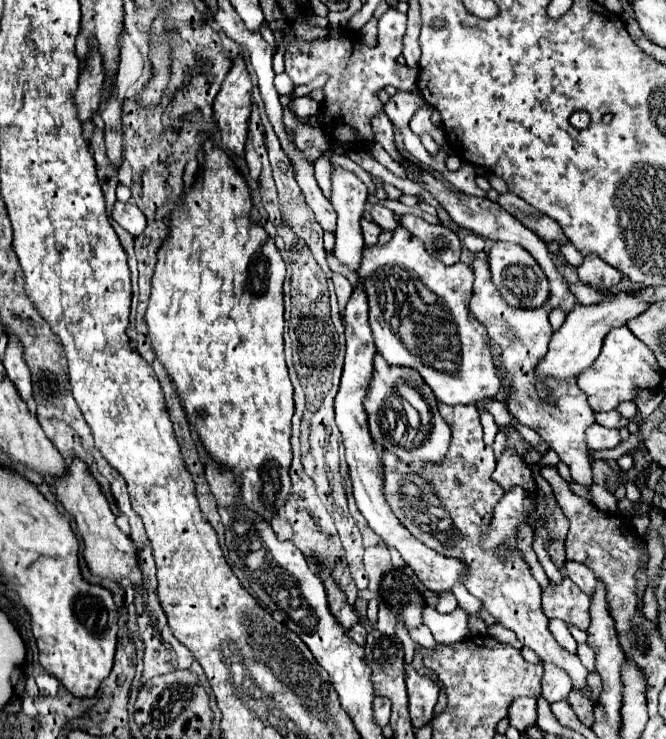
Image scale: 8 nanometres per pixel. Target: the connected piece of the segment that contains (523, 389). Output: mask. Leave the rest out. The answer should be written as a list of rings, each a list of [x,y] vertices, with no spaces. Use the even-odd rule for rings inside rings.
[[[476,258],[473,262],[474,271],[474,296],[470,300],[470,312],[474,318],[486,326],[488,336],[496,340],[502,346],[502,372],[510,376],[512,388],[510,388],[510,400],[508,408],[510,414],[524,426],[530,426],[534,432],[540,434],[540,438],[560,456],[562,462],[568,464],[570,476],[574,482],[590,488],[592,486],[592,468],[588,458],[588,446],[584,440],[584,432],[588,426],[594,424],[594,410],[588,406],[588,400],[584,392],[580,392],[576,378],[572,380],[548,380],[552,384],[552,392],[556,392],[556,404],[548,408],[548,404],[540,404],[540,396],[536,396],[536,364],[544,358],[548,350],[548,342],[552,336],[552,328],[548,322],[548,310],[536,308],[536,310],[522,310],[512,308],[508,302],[500,296],[498,288],[492,284],[490,268],[484,258]],[[514,328],[516,338],[504,338],[502,330]]]

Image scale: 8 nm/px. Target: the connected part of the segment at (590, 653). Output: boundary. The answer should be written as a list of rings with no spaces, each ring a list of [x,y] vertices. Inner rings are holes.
[[[578,644],[578,658],[590,672],[594,672],[594,650],[588,644]]]

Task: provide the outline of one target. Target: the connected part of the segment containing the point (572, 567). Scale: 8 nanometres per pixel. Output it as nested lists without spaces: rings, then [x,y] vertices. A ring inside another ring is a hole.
[[[566,560],[566,572],[570,576],[570,580],[582,590],[586,592],[588,596],[594,592],[594,586],[596,586],[596,576],[592,574],[590,568],[586,568],[584,564],[580,562],[572,562],[572,560]]]

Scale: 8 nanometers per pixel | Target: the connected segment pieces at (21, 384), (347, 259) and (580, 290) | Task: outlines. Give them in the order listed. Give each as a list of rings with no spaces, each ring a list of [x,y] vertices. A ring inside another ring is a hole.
[[[8,336],[8,346],[6,346],[6,352],[4,352],[4,368],[6,368],[6,374],[8,378],[14,382],[14,386],[18,388],[22,400],[28,404],[30,412],[34,414],[36,412],[36,404],[34,404],[34,398],[32,398],[32,384],[30,384],[30,370],[26,366],[26,360],[24,360],[24,346],[20,342],[18,336]]]
[[[332,166],[332,194],[330,194],[330,202],[332,208],[338,214],[338,228],[336,228],[336,248],[334,248],[334,256],[346,264],[350,270],[356,272],[356,268],[360,266],[360,256],[362,256],[362,246],[364,246],[364,238],[362,238],[362,230],[360,230],[360,218],[366,206],[366,198],[368,198],[368,188],[366,184],[352,172],[340,168],[340,166]]]
[[[570,284],[570,288],[572,288],[572,292],[580,304],[596,304],[602,298],[606,298],[602,292],[598,292],[592,286],[586,286],[586,284]]]

